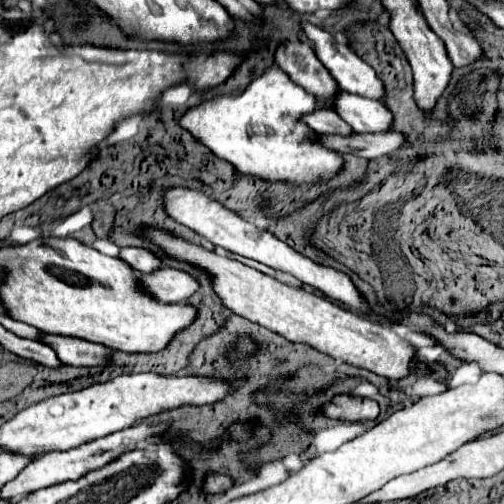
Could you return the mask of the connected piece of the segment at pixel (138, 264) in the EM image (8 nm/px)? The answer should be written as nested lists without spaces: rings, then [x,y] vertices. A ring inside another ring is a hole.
[[[138,247],[120,249],[118,259],[126,261],[138,273],[150,273],[150,271],[156,271],[160,267],[160,257],[158,255],[154,255],[148,249],[138,249]]]

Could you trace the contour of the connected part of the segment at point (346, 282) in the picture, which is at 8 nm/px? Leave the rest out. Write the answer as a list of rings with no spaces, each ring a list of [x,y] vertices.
[[[168,187],[164,189],[162,193],[162,201],[164,201],[164,211],[168,217],[172,217],[174,221],[186,225],[188,229],[196,231],[198,235],[206,237],[210,243],[214,245],[220,245],[232,253],[238,253],[242,257],[250,257],[254,261],[260,261],[272,269],[280,269],[284,273],[290,273],[294,275],[298,281],[302,283],[308,283],[312,287],[318,287],[320,291],[324,291],[328,297],[336,299],[336,301],[342,301],[350,307],[356,307],[356,309],[362,309],[362,311],[368,311],[368,305],[366,301],[360,297],[360,293],[356,291],[356,287],[352,285],[352,281],[348,279],[348,275],[336,271],[336,269],[330,269],[330,267],[324,267],[324,265],[318,265],[314,261],[310,261],[308,257],[296,253],[292,247],[288,247],[286,243],[282,243],[280,239],[276,239],[272,233],[268,231],[260,231],[258,227],[254,227],[252,223],[236,217],[232,211],[228,211],[224,205],[220,205],[218,201],[210,199],[202,189],[186,189],[186,187]]]

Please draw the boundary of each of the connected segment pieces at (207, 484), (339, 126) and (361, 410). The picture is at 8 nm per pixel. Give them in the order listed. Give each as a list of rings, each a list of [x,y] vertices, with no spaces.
[[[208,473],[204,477],[204,485],[202,485],[202,493],[224,493],[228,489],[234,487],[234,479],[230,475],[224,475],[224,473]]]
[[[316,109],[312,113],[306,113],[300,117],[300,121],[318,133],[340,133],[340,135],[352,133],[352,127],[348,127],[344,119],[340,119],[334,111],[328,109]]]
[[[338,395],[324,407],[326,415],[340,421],[366,421],[378,417],[378,403],[364,397],[352,395]]]

